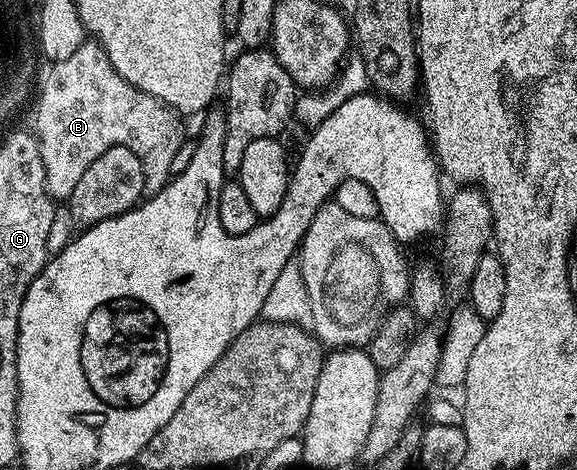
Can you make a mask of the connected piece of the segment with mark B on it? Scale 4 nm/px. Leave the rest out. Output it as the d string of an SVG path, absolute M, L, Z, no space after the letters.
M96 43L81 45L75 55L52 62L50 69L53 70L46 75L45 82L41 85L41 98L37 101L37 129L35 128L35 136L43 155L43 171L49 194L54 199L68 199L71 191L75 191L75 183L79 183L83 171L87 171L87 167L95 163L95 159L99 159L103 151L116 145L127 147L135 151L135 155L139 155L139 163L143 163L146 194L158 193L171 176L171 159L175 159L179 147L187 139L187 133L181 126L182 118L159 99L124 81L119 71L111 67L101 46Z

